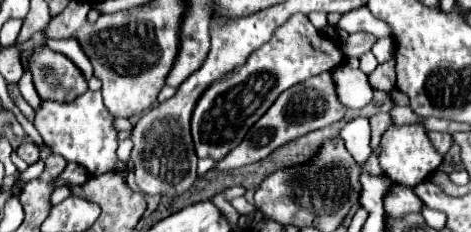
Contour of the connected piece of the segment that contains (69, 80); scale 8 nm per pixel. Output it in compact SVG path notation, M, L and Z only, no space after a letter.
M45 45L35 47L29 69L41 99L73 101L87 91L87 81L81 71L65 55L55 53Z

